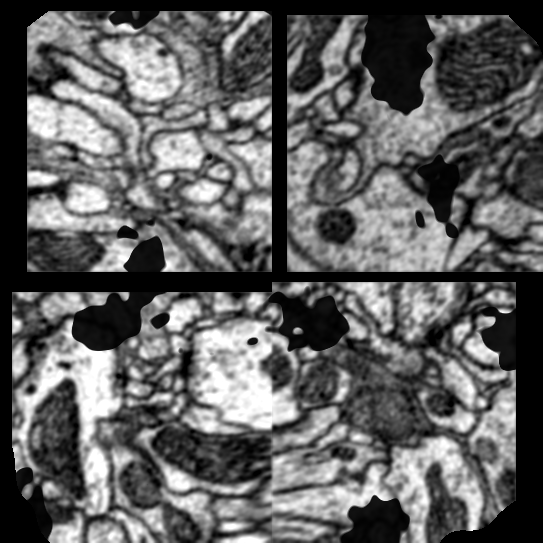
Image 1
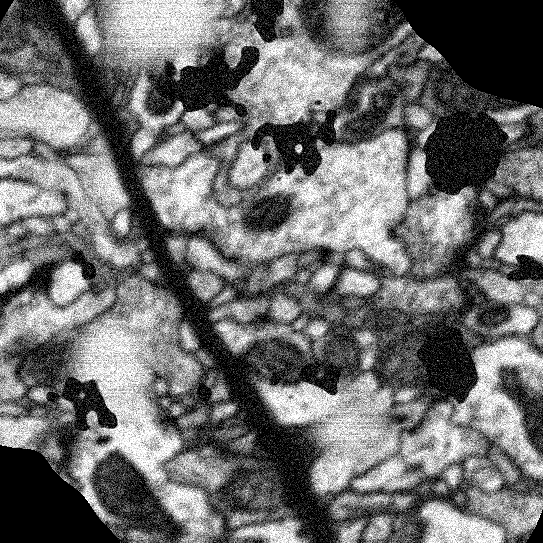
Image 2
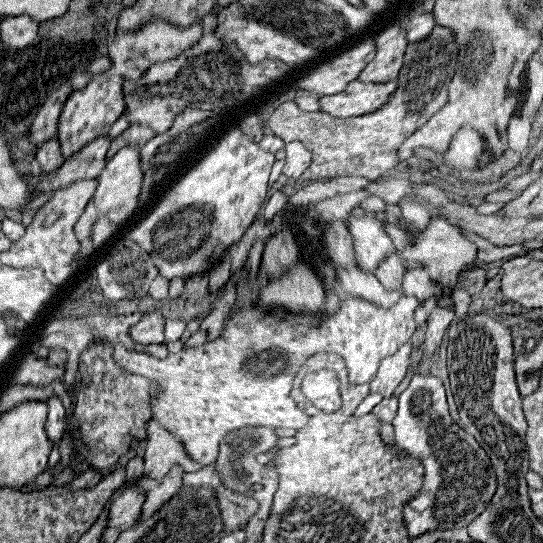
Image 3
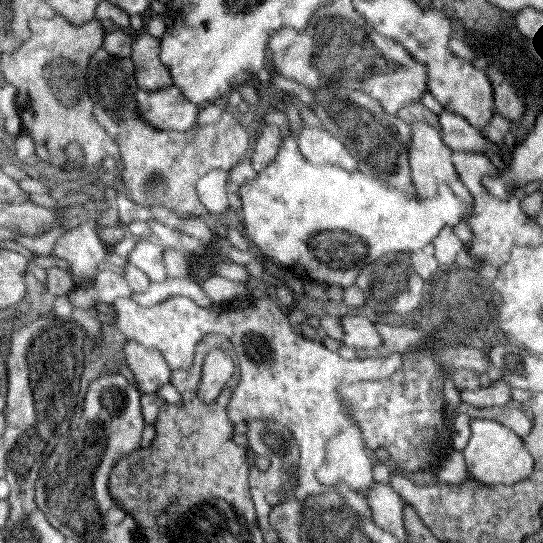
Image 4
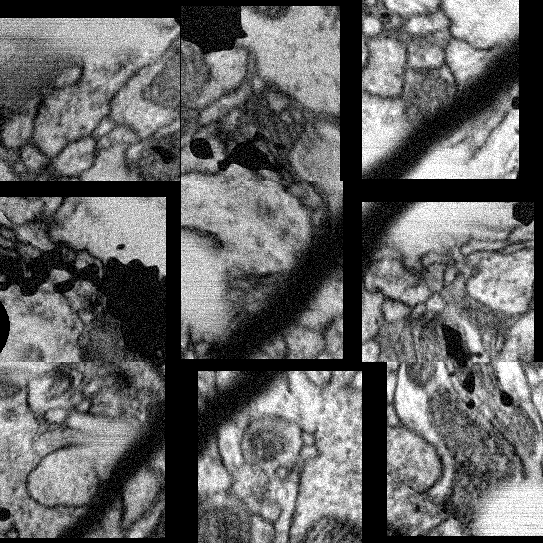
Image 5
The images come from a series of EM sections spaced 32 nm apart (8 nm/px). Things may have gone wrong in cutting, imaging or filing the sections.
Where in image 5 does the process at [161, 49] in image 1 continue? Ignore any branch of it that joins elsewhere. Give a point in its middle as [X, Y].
[503, 283]

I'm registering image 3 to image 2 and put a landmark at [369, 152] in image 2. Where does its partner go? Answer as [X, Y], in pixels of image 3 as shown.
[214, 430]

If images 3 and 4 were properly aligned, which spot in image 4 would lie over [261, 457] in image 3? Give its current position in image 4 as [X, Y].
[264, 462]

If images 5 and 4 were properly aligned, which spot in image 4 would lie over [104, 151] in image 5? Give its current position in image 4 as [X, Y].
[428, 126]

